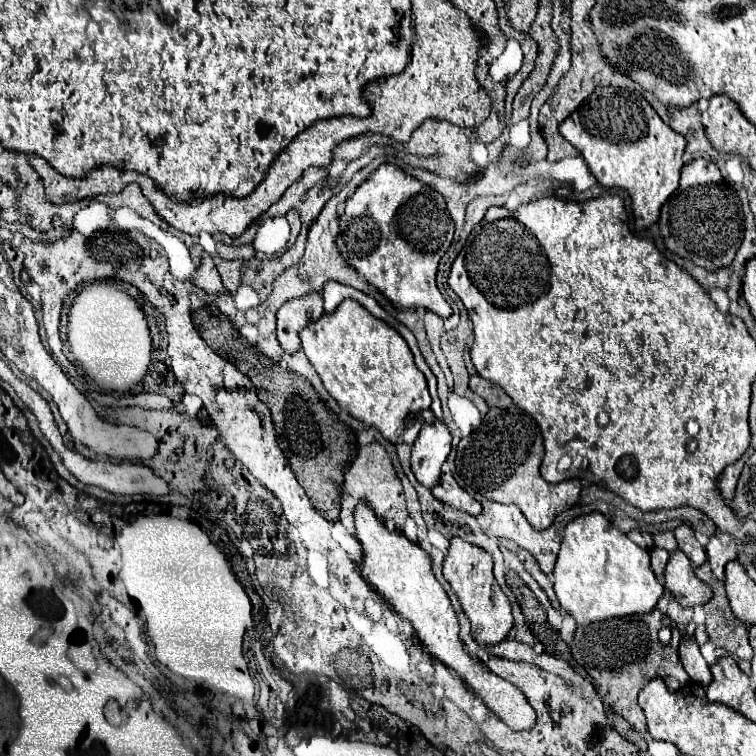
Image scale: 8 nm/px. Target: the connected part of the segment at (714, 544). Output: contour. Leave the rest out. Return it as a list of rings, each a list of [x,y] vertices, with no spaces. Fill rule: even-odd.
[[[714,536],[708,540],[708,544],[706,544],[706,556],[708,556],[710,568],[712,568],[712,572],[716,574],[718,580],[724,580],[724,566],[726,566],[728,560],[736,558],[736,552],[738,552],[736,540],[732,540],[730,544],[722,544]]]

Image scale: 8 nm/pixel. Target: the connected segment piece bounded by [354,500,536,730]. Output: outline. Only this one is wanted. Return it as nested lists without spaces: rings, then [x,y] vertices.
[[[362,500],[354,508],[354,526],[358,542],[362,546],[360,570],[362,576],[366,576],[366,580],[372,584],[372,588],[384,600],[388,600],[400,616],[412,622],[418,640],[428,648],[430,656],[452,668],[504,724],[508,724],[512,730],[528,730],[532,722],[536,722],[536,712],[532,712],[526,696],[514,684],[490,672],[480,660],[470,658],[464,650],[464,644],[458,638],[460,624],[456,612],[450,604],[448,594],[432,572],[430,556],[418,544],[410,542],[402,532],[390,530]]]

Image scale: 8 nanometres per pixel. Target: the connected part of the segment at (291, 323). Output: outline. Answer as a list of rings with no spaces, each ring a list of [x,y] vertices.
[[[310,292],[304,298],[294,298],[278,310],[278,342],[286,352],[296,352],[300,348],[298,332],[308,324],[308,320],[322,316],[322,294]]]

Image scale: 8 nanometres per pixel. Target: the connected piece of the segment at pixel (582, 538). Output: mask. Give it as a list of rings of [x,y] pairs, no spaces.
[[[598,512],[580,516],[566,526],[554,566],[554,590],[560,606],[574,616],[578,624],[652,612],[664,594],[664,586],[650,568],[648,550],[628,540],[626,534]]]

